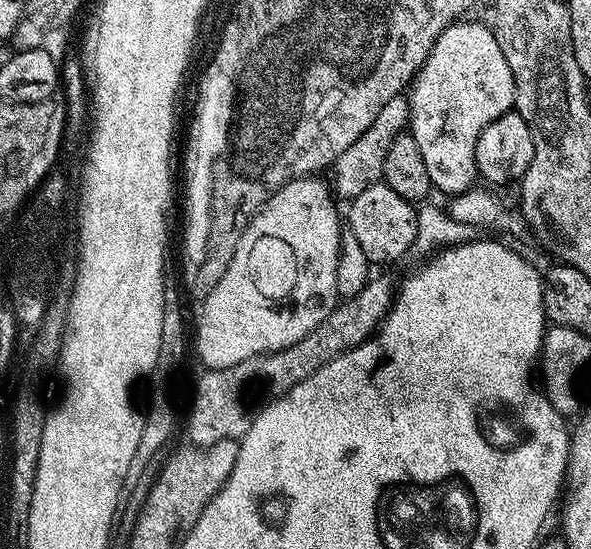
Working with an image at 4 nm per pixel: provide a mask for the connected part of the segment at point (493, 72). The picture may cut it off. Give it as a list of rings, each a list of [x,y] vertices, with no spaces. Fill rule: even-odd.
[[[471,20],[457,21],[437,36],[429,56],[413,79],[411,94],[409,90],[409,132],[413,140],[417,140],[417,148],[421,148],[432,187],[446,196],[464,194],[476,185],[479,173],[475,163],[477,140],[481,140],[481,132],[485,132],[497,116],[512,113],[515,105],[513,72],[509,68],[509,60],[505,60],[505,52],[501,52],[501,44],[497,44],[494,29],[488,23],[486,26],[483,22],[467,21]]]

